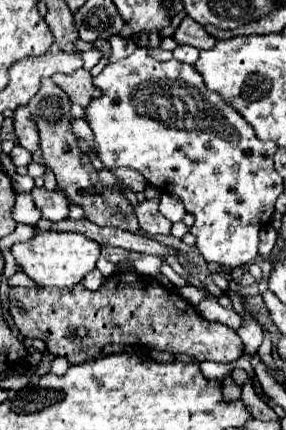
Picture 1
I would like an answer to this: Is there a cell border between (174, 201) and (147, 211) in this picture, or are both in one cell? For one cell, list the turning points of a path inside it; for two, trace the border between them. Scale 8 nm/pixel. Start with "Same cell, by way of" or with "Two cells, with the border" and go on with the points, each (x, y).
Two cells, with the border (161, 197), (159, 206), (160, 214), (162, 214), (164, 218), (167, 218), (168, 220), (170, 220), (170, 222), (173, 223)

